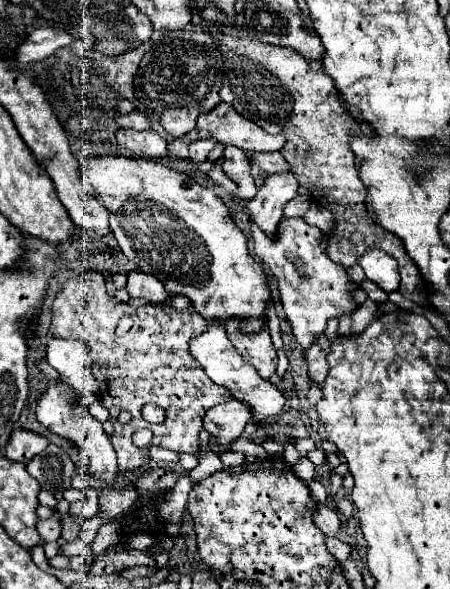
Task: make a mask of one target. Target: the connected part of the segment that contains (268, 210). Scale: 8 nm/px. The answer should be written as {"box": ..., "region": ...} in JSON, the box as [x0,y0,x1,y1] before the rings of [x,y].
{"box":[247,172,297,240],"region":[[[291,172],[273,174],[259,188],[257,196],[247,204],[251,220],[273,240],[283,218],[283,206],[297,196],[297,180]]]}

